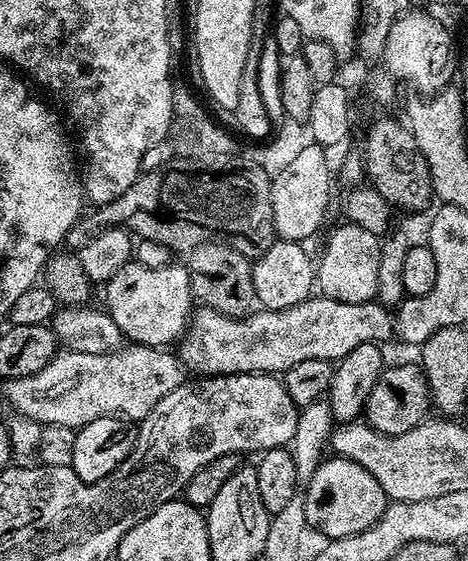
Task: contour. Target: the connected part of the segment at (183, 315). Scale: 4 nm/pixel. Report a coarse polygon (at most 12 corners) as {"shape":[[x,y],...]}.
{"shape":[[126,264],[105,311],[131,345],[165,349],[192,315],[190,273]]}

